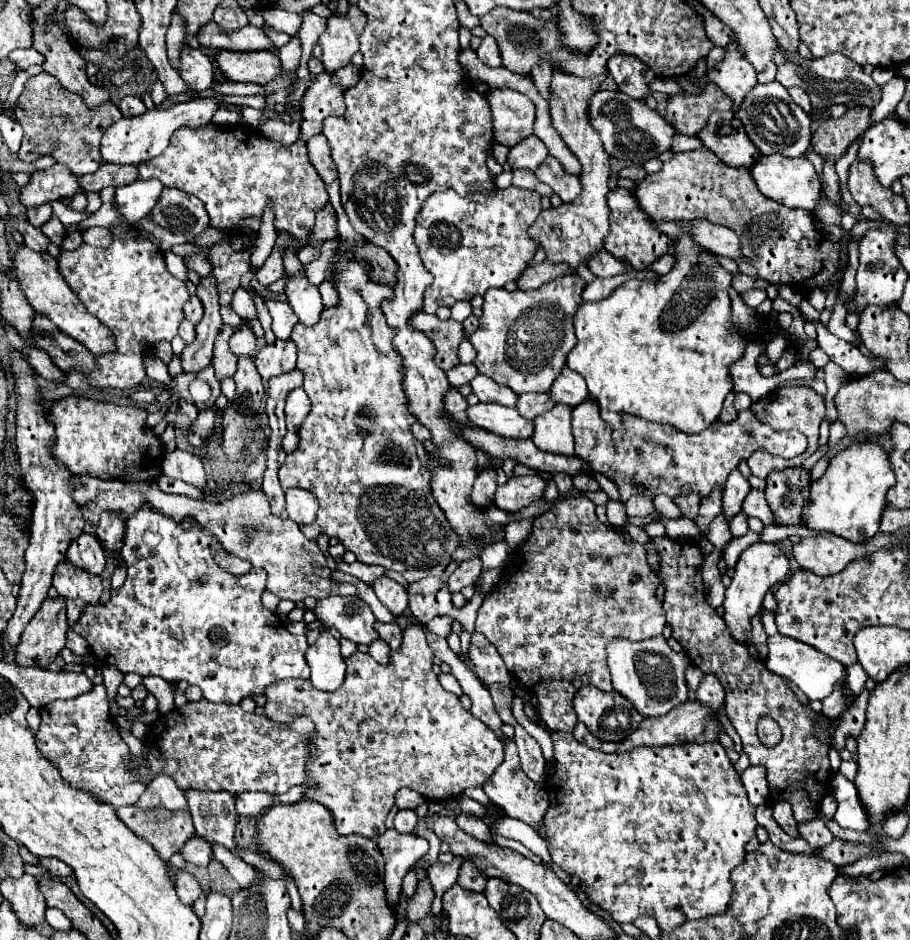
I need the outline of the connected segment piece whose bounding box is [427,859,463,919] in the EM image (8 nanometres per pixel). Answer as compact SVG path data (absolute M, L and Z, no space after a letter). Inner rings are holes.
M455 859L453 863L435 863L435 865L431 865L429 871L427 871L427 873L429 873L427 877L429 877L429 881L431 881L433 889L435 889L435 897L431 906L432 913L440 919L442 917L443 893L445 893L451 885L455 885L461 863L463 863L463 861L459 861L459 859Z

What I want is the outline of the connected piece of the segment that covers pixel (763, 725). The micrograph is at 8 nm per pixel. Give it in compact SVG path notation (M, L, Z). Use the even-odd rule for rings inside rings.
M761 717L759 719L757 735L759 735L761 743L767 745L767 747L775 747L781 741L781 729L779 729L777 721L771 719L771 717Z

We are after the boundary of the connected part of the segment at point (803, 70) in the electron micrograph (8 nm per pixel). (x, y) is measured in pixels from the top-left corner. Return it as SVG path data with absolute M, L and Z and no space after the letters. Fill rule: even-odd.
M779 47L777 55L775 55L775 63L779 63L779 75L777 81L783 87L803 87L807 91L807 95L811 97L811 105L835 105L835 103L857 103L857 105L865 105L869 109L873 109L879 101L881 101L881 85L877 85L873 81L871 75L867 75L863 71L861 65L857 65L855 61L843 57L843 55L827 55L821 59L803 59L799 57L791 57L791 61L787 61L783 57L783 49Z

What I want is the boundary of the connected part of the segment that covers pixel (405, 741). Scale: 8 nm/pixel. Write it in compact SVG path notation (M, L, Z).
M411 625L403 631L403 649L401 651L391 651L391 663L389 665L379 665L369 653L353 653L349 659L345 659L347 663L347 677L345 677L345 685L339 687L339 691L333 691L333 693L327 693L327 691L319 691L315 689L309 681L305 679L283 679L283 681L277 681L275 685L269 685L267 687L267 705L265 705L265 715L269 715L273 721L277 719L283 719L283 721L289 721L291 717L295 715L307 715L313 719L315 727L317 727L317 733L315 733L315 753L313 753L313 759L311 759L311 765L307 765L307 777L313 779L319 789L317 791L309 791L307 793L307 799L313 799L321 805L325 805L333 817L335 817L335 827L341 835L349 835L349 833L355 833L355 835L363 835L363 837L369 837L369 839L377 839L379 835L383 835L387 831L385 827L385 819L395 803L395 793L401 789L401 787L409 787L417 793L421 793L427 801L449 801L457 795L461 795L465 789L469 787L481 787L489 777L491 773L499 767L499 763L503 761L503 745L501 741L497 739L497 735L485 725L481 723L479 719L475 719L471 715L471 711L463 709L461 701L457 695L445 691L439 681L437 681L437 675L431 671L433 667L433 651L429 649L427 641L425 641L425 633L421 629L421 625Z

